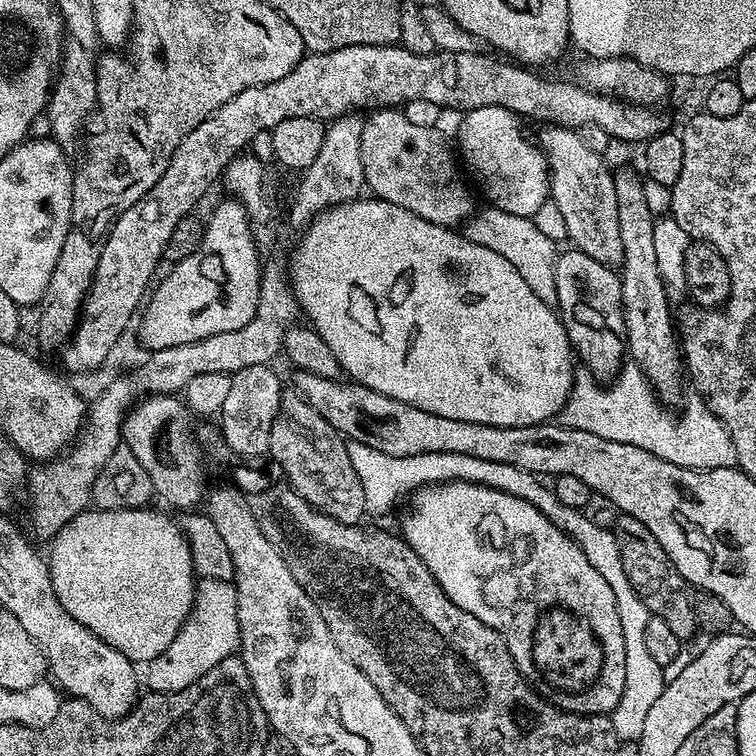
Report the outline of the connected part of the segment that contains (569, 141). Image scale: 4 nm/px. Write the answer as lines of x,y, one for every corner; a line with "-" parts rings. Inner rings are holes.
559,126
545,128
538,139
538,147
548,160
550,198
566,222
571,247
603,264
623,265
624,247
618,234
618,198
614,194
613,169
604,165
605,157
601,153
587,149
579,131

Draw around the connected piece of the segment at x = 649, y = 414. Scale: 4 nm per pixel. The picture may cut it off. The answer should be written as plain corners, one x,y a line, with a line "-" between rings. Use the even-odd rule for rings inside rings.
635,362
625,363
609,383
612,384
609,388
600,384
603,383
587,368
577,367
568,401
558,417
559,423
574,430
598,434
598,438
606,438
610,442
626,442
630,446
650,450
650,454
683,468
714,470
737,467
736,451
728,428
708,409
703,399
690,401
684,413
672,421
663,412
665,409
661,401
649,386
640,365

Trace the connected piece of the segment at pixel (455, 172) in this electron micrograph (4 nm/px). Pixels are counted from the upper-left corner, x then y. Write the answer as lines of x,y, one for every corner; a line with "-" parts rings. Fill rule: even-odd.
390,108
373,111
367,117
362,134
362,166
367,191
375,199
402,206
444,228
463,225
474,212
472,196
460,177
457,157
454,152
452,157
448,144
435,128
414,126
403,111

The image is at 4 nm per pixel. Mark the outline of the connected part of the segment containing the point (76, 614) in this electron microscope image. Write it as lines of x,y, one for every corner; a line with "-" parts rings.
151,507
130,510
85,510
79,512
58,534
51,537
52,553
47,553
48,569
58,602
86,630
90,630
111,648
117,648
133,662
158,658
174,642
178,630
188,620
196,600
198,577
192,565
188,539
181,525

